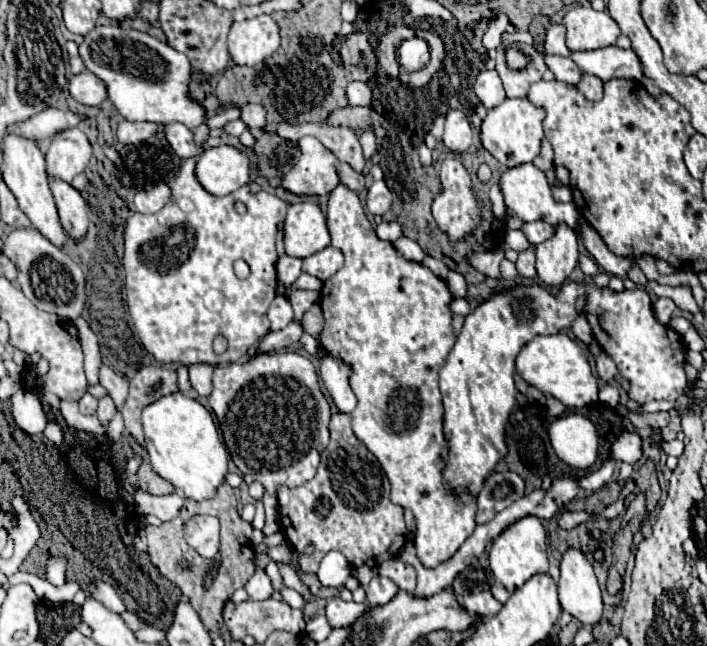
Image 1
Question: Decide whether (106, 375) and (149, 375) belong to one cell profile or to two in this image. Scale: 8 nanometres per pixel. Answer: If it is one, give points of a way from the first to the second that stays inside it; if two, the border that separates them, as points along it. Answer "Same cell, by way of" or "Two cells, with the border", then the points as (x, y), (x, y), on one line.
Two cells, with the border (118, 409), (121, 409), (123, 407), (123, 404), (127, 399), (129, 387), (128, 379)

